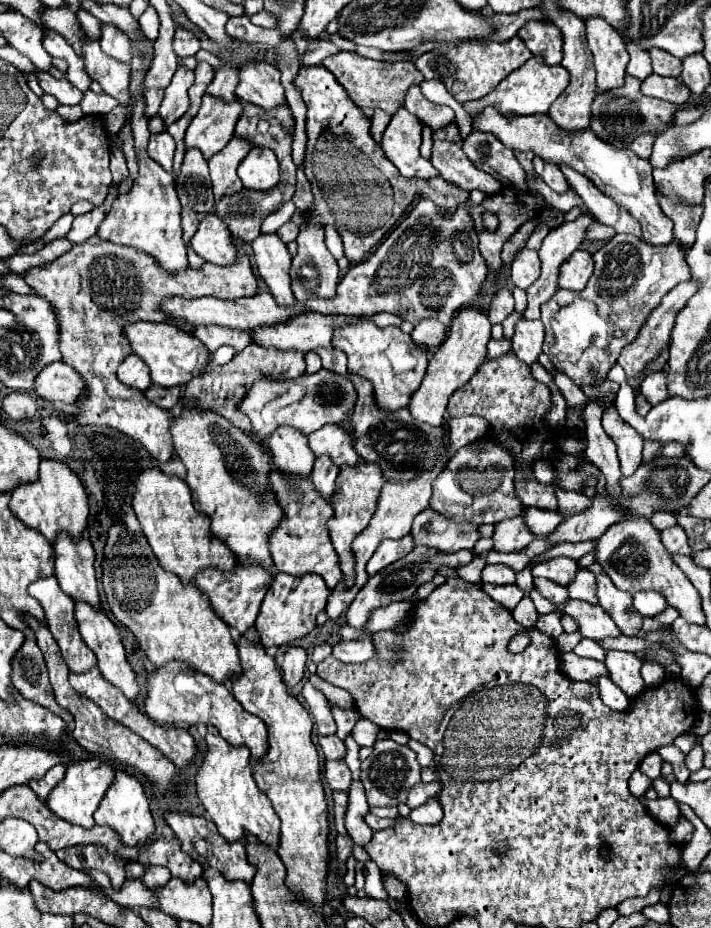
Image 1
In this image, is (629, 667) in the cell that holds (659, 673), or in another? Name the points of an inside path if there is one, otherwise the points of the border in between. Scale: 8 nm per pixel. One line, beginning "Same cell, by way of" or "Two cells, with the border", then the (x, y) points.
Two cells, with the border (645, 659), (644, 664), (641, 667), (640, 673), (643, 677), (646, 689)

